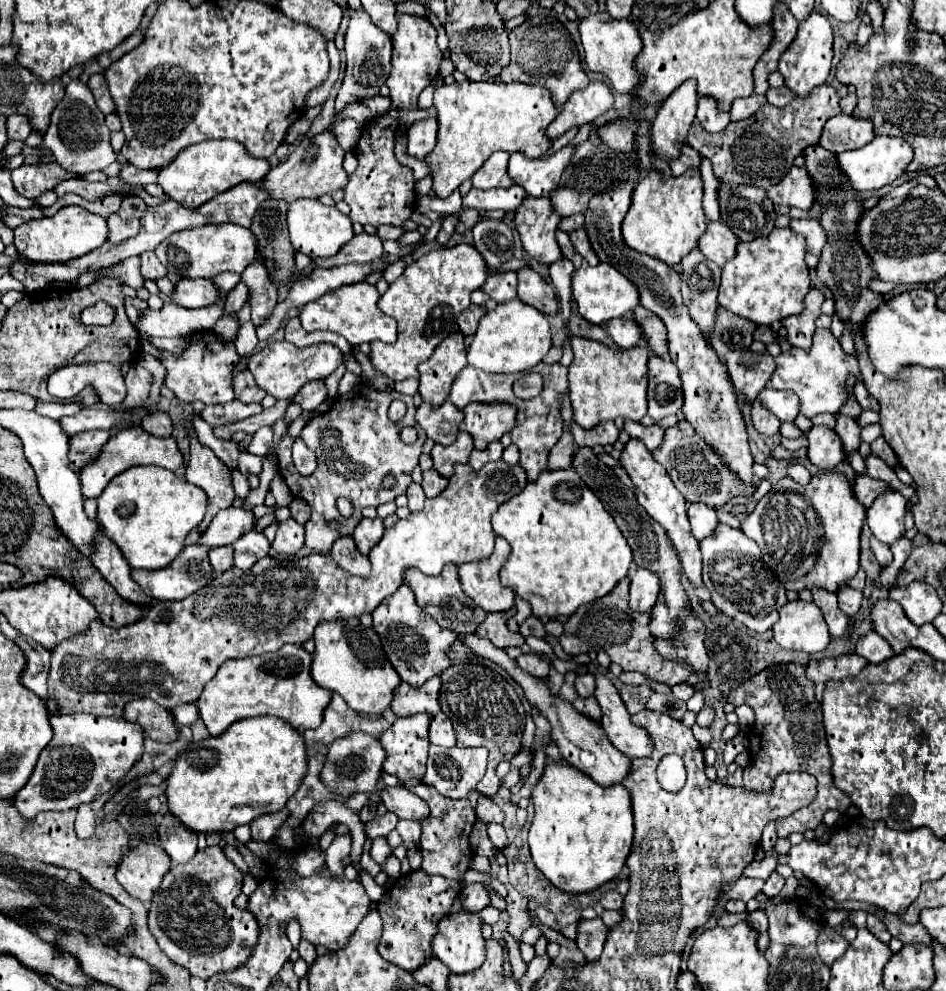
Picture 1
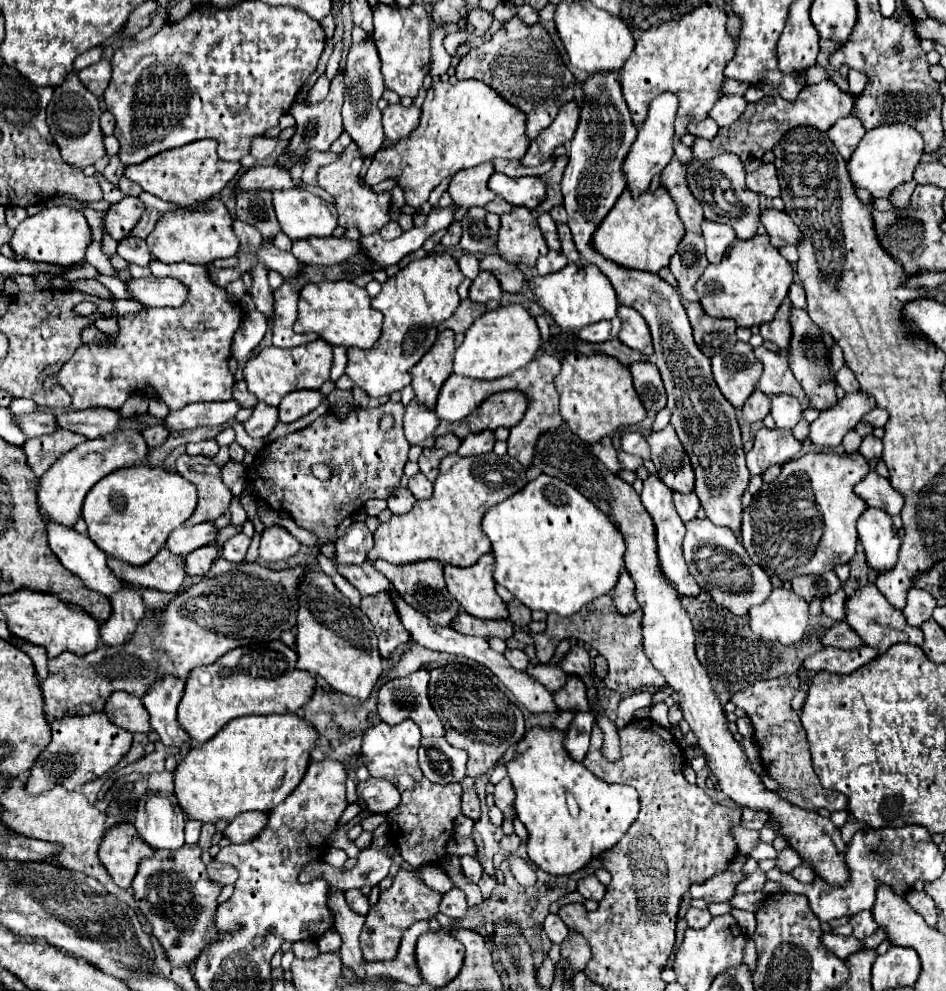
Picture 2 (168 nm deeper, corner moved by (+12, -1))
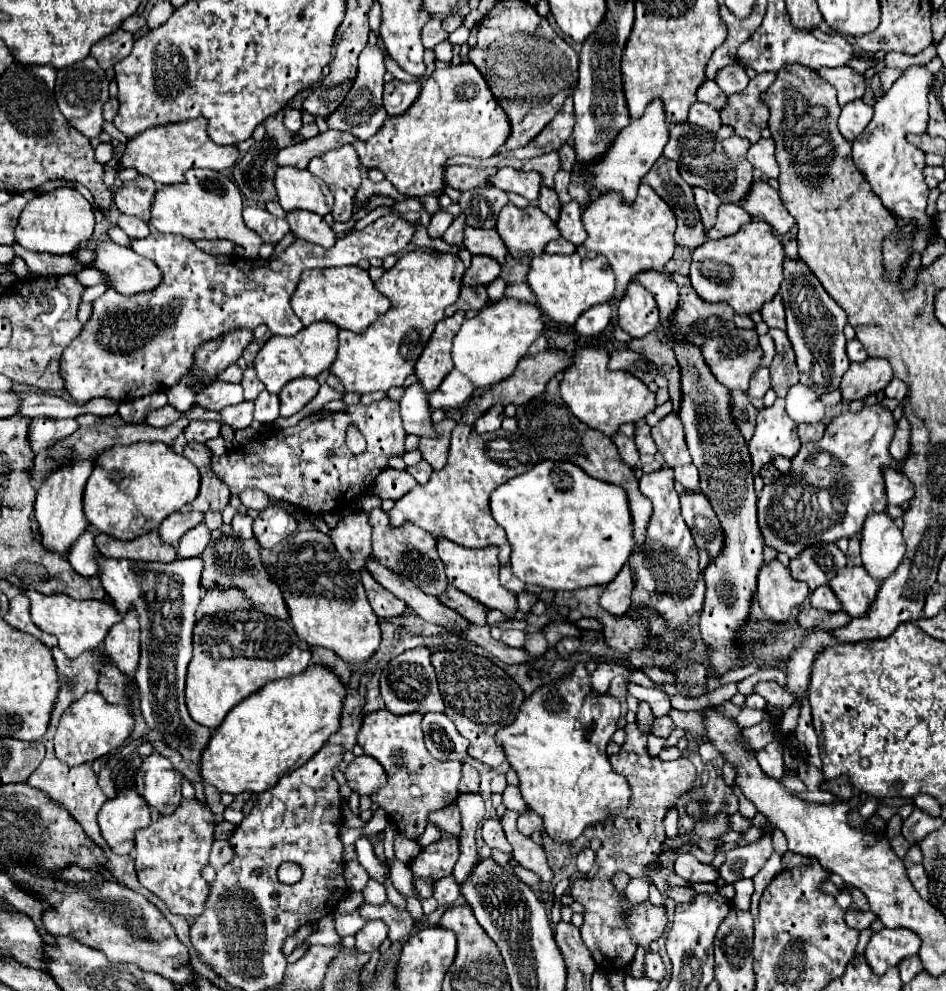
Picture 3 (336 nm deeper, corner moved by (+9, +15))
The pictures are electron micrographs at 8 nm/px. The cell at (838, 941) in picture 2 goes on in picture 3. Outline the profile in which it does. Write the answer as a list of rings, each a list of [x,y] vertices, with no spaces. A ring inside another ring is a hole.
[[[849,910],[849,912],[845,914],[847,926],[849,926],[849,928],[855,928],[855,930],[869,928],[875,918],[877,918],[877,916],[875,916],[871,910],[867,910],[867,912],[863,912],[863,910]]]

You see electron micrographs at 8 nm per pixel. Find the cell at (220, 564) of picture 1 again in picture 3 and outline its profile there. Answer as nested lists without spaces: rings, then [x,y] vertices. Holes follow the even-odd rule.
[[[199,524],[197,528],[191,528],[189,532],[185,532],[179,540],[177,546],[177,556],[179,558],[193,558],[199,556],[203,552],[203,548],[209,544],[211,536],[209,536],[209,528],[205,524]]]

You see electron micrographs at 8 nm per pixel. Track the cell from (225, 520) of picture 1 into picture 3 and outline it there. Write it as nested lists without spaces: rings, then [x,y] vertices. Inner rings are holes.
[[[195,510],[193,512],[185,512],[185,514],[183,512],[173,512],[171,516],[167,516],[167,520],[163,520],[163,524],[159,524],[157,532],[159,532],[163,542],[175,546],[179,542],[179,538],[187,530],[195,528],[201,522],[203,522],[203,514],[201,512],[195,512]]]

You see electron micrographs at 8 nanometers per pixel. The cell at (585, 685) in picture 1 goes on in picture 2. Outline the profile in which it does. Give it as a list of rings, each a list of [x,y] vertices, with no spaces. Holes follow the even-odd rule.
[[[530,664],[526,672],[530,676],[534,676],[540,684],[544,684],[550,692],[560,690],[566,684],[566,680],[568,680],[568,674],[560,666],[548,666],[548,664],[534,666],[534,664]]]

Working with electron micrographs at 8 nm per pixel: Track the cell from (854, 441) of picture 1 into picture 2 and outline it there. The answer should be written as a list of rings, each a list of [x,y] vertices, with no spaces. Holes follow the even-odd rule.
[[[792,310],[792,340],[790,340],[790,368],[796,376],[796,380],[800,382],[800,386],[804,388],[804,392],[810,398],[810,406],[816,406],[820,412],[828,410],[832,406],[832,402],[836,402],[836,394],[834,394],[834,378],[830,374],[830,362],[824,358],[826,350],[820,344],[820,330],[818,326],[810,320],[806,310]]]

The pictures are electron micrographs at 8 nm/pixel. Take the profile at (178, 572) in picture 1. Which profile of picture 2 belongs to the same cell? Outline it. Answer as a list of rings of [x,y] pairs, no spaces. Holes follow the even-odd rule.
[[[162,548],[148,564],[130,566],[116,558],[108,558],[108,566],[122,582],[128,582],[136,588],[152,588],[160,592],[178,592],[184,586],[184,558],[172,554],[168,548]]]

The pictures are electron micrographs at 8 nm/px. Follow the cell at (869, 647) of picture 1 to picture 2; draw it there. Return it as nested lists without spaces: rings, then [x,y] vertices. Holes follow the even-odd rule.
[[[838,622],[830,630],[826,630],[822,634],[820,642],[822,642],[822,646],[834,646],[834,648],[842,648],[842,650],[856,650],[856,648],[864,646],[860,636],[846,622],[842,622],[842,624]]]

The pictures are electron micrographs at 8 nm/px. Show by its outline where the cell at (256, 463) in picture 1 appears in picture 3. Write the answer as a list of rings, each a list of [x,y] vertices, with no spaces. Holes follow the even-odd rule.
[[[241,402],[221,410],[221,422],[229,424],[233,430],[247,428],[253,422],[253,402]]]

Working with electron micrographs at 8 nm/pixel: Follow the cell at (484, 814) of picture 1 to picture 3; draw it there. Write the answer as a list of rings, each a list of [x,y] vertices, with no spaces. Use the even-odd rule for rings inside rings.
[[[463,764],[461,768],[461,782],[459,782],[459,792],[477,792],[479,790],[479,772],[471,764]]]

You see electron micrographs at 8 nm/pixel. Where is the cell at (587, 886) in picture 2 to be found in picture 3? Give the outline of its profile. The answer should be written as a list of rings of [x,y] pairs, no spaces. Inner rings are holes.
[[[585,848],[585,850],[581,850],[579,856],[577,856],[577,870],[579,870],[581,874],[585,874],[585,872],[591,870],[593,862],[595,862],[595,852],[593,852],[591,848]]]

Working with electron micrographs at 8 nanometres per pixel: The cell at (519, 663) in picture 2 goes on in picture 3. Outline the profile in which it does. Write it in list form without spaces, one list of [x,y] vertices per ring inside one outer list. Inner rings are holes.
[[[505,630],[501,636],[501,642],[505,642],[511,648],[523,648],[525,634],[521,630]]]

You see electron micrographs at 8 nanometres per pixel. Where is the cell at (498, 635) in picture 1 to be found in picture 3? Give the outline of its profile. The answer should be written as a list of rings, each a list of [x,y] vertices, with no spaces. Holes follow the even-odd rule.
[[[449,586],[447,592],[443,592],[443,596],[439,596],[441,604],[445,604],[447,608],[459,612],[465,620],[473,622],[473,624],[485,624],[485,614],[487,614],[487,608],[479,602],[475,602],[473,598],[469,598],[467,594],[459,592],[457,588]]]

